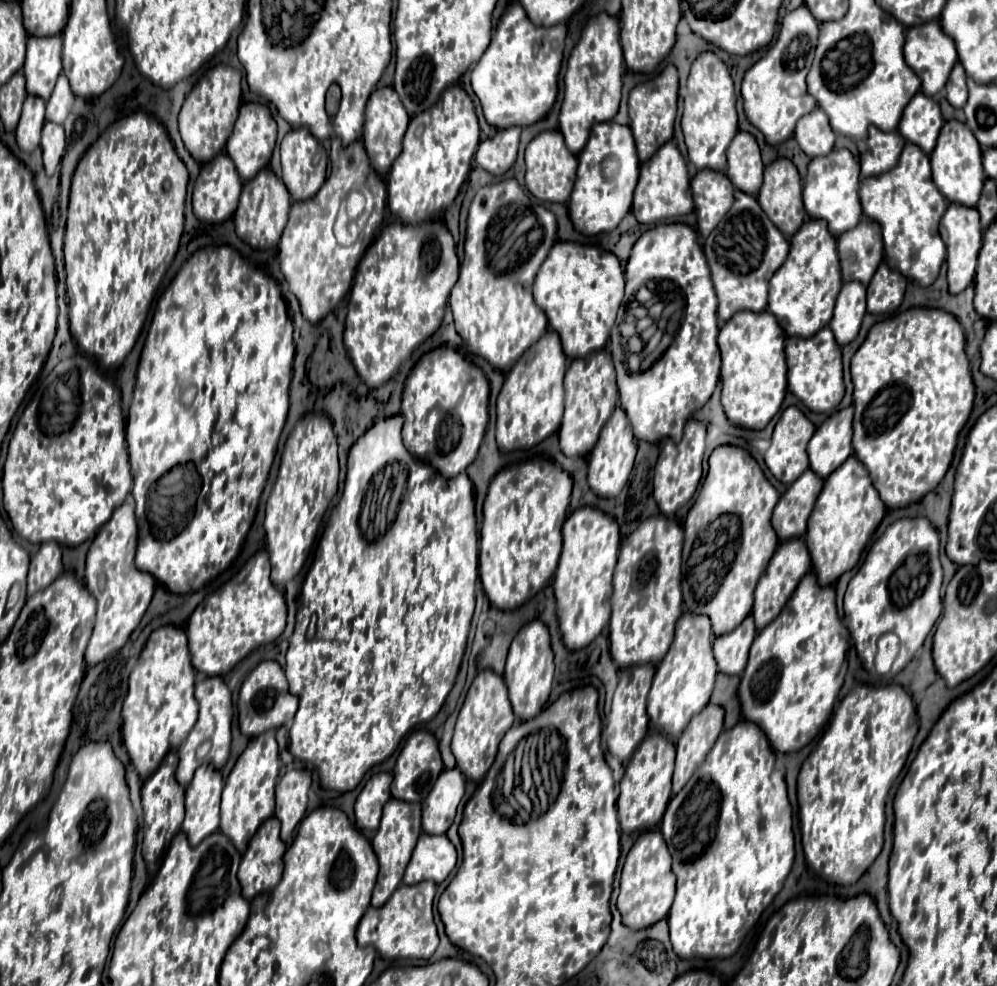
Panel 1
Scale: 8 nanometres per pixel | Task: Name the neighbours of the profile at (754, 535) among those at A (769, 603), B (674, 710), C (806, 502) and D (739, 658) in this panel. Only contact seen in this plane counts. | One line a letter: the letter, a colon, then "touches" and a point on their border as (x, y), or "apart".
A: touches (760, 577)
B: touches (702, 614)
C: touches (771, 519)
D: touches (734, 627)

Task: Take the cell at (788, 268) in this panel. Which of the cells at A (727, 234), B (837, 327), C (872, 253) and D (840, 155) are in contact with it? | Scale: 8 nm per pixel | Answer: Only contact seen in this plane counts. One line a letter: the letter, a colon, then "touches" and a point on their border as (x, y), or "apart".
A: touches (774, 273)
B: touches (834, 303)
C: touches (838, 258)
D: touches (825, 224)

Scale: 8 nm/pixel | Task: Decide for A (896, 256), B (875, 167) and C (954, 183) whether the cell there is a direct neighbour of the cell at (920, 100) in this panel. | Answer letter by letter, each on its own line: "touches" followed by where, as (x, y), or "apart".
A: touches (919, 147)
B: touches (902, 134)
C: touches (937, 137)

